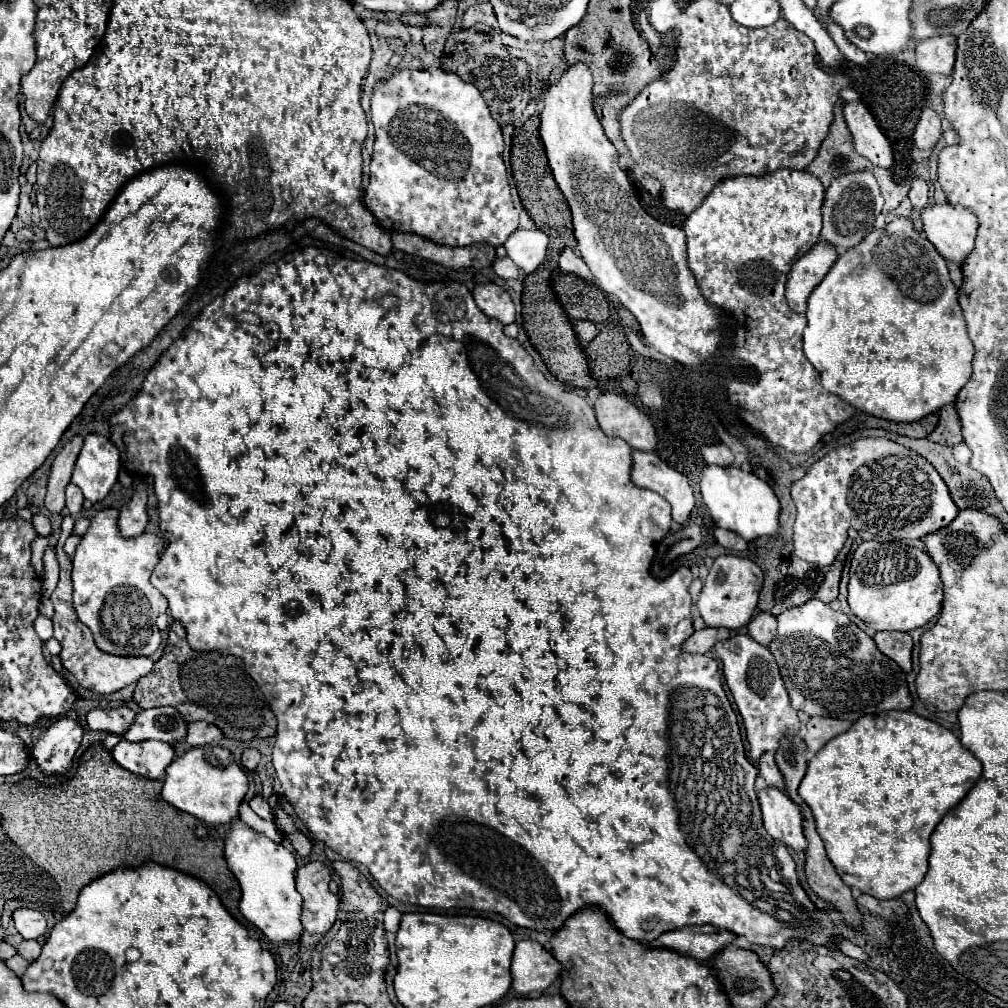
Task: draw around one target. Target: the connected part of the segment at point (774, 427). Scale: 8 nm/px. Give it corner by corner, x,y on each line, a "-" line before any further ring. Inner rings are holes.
777,169
763,177
719,181
703,199
703,205
687,217
683,227
687,235
687,263
703,297
711,305
727,309
737,321
733,347
723,351
723,357
731,365
731,373
727,375
729,401
751,429
765,435
775,447
793,453
813,449
825,433
831,433
855,413
847,401
823,389
819,373
815,373
815,367
803,357
805,315
791,311
785,301
785,279
791,265
819,241
821,205
823,185
815,175
795,169

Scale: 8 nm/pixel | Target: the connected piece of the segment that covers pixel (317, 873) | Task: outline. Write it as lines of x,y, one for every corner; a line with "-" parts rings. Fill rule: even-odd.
311,861
297,871
297,891
303,897
303,913
301,923
305,931
323,935
335,923
339,897
329,891
329,869
319,863

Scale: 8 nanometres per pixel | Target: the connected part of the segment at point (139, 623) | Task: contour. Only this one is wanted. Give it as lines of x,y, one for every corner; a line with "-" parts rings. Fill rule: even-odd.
101,509
73,555
73,603
79,619
91,629
101,651
113,655
153,655
161,645
161,633
155,619
167,611
167,599
151,585
149,577
159,563
163,537
141,533
125,539
119,533
119,511
-
109,593
109,607
105,605

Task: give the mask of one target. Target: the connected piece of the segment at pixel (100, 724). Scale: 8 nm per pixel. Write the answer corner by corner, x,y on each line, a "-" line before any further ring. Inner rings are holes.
117,707
117,709
91,709
87,713
89,729
93,731
107,731
107,733
123,733
127,725
131,725
135,717
135,711
129,707

